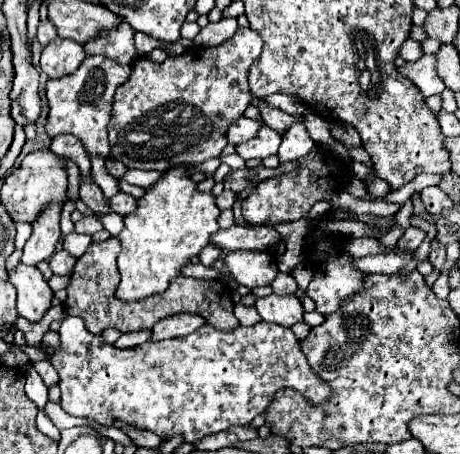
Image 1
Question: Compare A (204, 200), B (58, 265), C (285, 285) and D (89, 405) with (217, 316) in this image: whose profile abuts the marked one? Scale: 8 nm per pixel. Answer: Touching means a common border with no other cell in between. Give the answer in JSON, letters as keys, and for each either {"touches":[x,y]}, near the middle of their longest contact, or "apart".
{"A":{"touches":[118,280]},"B":{"touches":[73,266]},"C":"apart","D":{"touches":[84,323]}}

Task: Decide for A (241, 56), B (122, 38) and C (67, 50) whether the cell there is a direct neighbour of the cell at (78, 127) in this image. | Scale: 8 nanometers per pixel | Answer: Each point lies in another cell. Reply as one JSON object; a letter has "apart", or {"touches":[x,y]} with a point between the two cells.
{"A":{"touches":[112,109]},"B":{"touches":[110,58]},"C":{"touches":[70,73]}}

